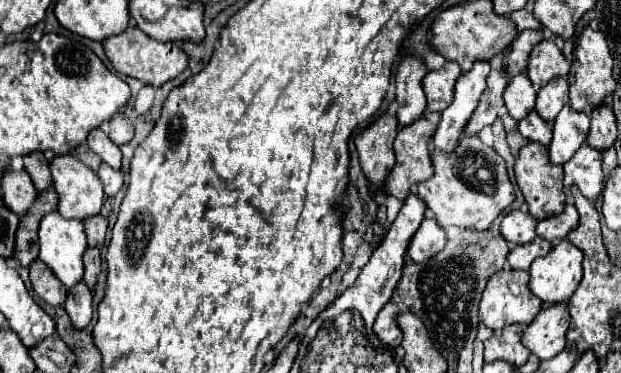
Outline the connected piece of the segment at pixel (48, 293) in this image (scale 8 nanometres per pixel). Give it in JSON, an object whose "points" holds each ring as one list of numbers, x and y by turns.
{"points":[[33,260,29,266,29,280,33,284,35,294,49,304,63,304,67,298,67,288,53,276,51,268,43,260]]}

